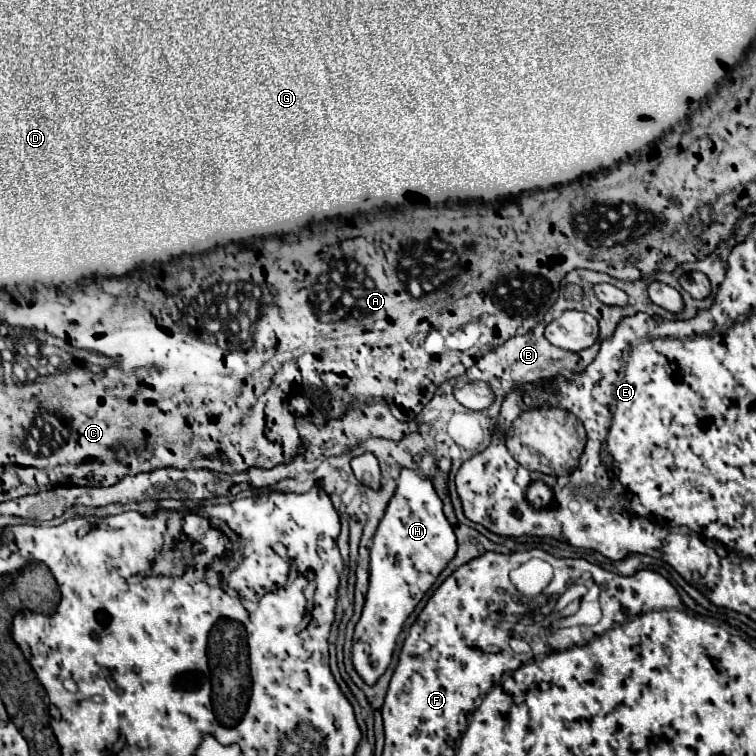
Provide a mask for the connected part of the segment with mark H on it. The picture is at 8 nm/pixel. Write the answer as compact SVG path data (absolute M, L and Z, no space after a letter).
M404 467L398 477L396 491L388 501L386 513L372 539L370 585L362 617L354 631L352 663L368 685L374 685L388 669L404 621L444 571L444 567L452 561L456 547L454 529L442 513L442 501L434 491L432 481L418 469Z

